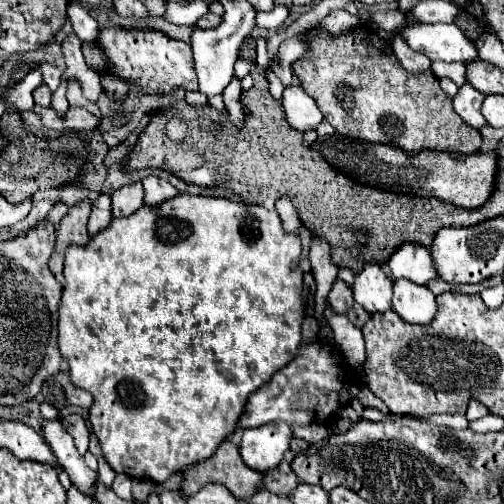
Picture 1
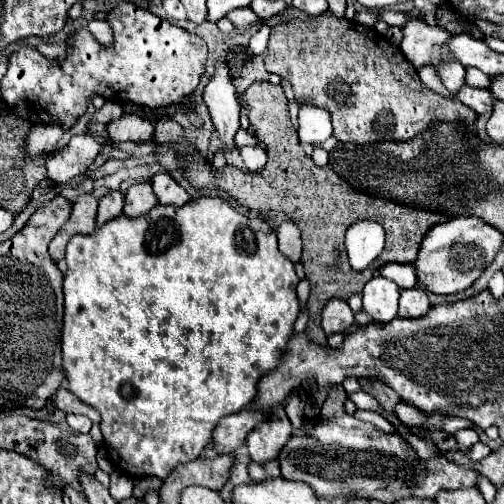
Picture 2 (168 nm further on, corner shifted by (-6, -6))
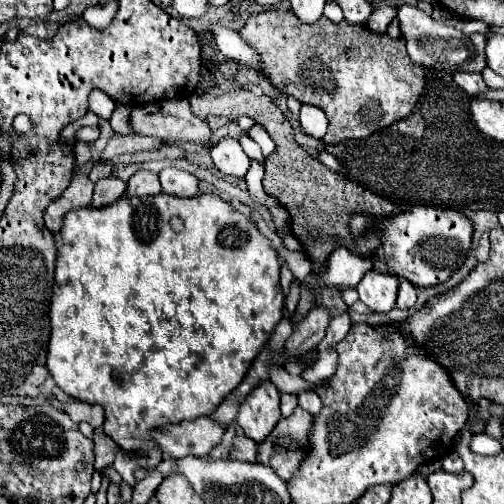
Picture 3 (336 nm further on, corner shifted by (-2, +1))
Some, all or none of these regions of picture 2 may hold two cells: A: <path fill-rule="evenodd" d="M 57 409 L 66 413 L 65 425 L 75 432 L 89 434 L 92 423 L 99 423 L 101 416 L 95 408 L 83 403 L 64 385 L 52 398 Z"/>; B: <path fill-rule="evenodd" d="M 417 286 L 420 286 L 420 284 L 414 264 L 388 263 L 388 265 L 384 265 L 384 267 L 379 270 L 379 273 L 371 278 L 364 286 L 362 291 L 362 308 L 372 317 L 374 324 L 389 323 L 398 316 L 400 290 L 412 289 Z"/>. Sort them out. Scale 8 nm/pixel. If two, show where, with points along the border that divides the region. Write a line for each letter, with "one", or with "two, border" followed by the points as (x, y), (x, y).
A: two, border (66, 414), (84, 414), (92, 422)
B: two, border (377, 274), (389, 278), (400, 289)

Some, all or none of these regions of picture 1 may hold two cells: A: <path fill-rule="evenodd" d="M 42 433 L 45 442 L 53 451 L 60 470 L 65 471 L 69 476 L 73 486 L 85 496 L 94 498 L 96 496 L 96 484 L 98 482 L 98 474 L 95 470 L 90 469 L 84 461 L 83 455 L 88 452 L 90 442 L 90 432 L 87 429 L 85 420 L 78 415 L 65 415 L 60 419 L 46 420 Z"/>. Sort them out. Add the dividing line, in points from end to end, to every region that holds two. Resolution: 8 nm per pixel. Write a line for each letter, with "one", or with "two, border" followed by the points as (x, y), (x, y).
A: two, border (60, 419), (61, 426), (72, 438), (76, 450), (82, 456)

